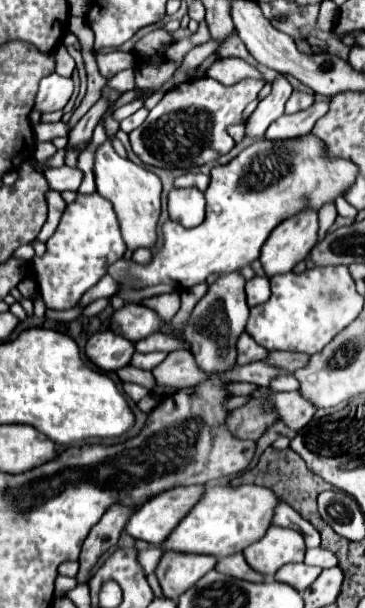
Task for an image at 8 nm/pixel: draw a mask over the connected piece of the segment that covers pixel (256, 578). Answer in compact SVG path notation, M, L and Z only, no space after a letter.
M233 554L233 556L225 556L217 560L215 566L217 572L239 578L239 580L249 580L249 582L265 582L265 576L255 572L243 558L243 554Z

